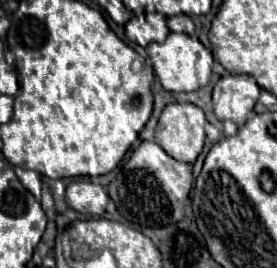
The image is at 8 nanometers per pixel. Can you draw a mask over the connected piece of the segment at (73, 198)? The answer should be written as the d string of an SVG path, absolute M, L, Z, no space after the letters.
M75 180L75 182L71 182L67 186L65 202L73 210L77 210L81 214L103 216L105 214L105 206L109 202L109 194L99 184L93 184L89 180Z

